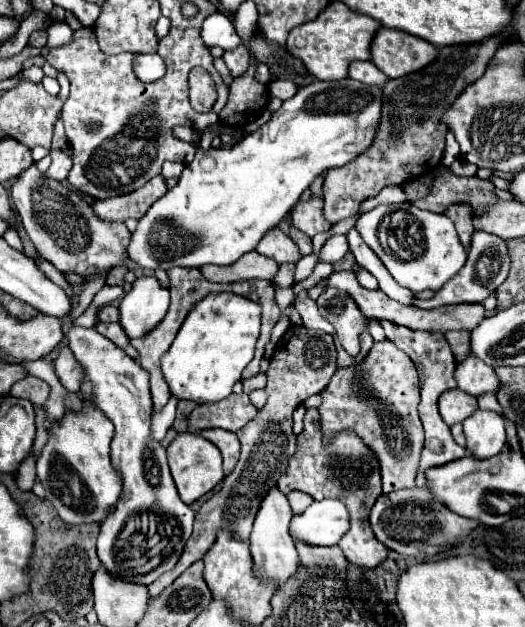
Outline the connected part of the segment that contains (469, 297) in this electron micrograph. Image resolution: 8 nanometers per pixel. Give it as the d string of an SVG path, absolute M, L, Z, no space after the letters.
M476 231L472 235L472 245L468 251L468 261L462 267L462 271L458 273L458 277L454 277L452 281L448 281L432 299L428 301L420 301L418 307L422 309L434 309L434 307L442 307L442 305L452 305L452 303L480 303L484 301L492 291L498 289L498 285L504 283L504 279L508 277L508 249L504 239L486 233L486 231Z

